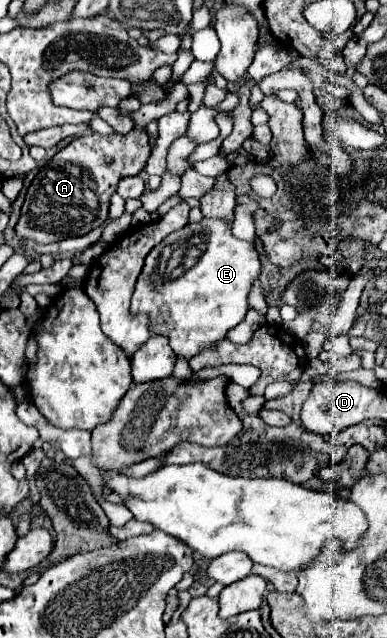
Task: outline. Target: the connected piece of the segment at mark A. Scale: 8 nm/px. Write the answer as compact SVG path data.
M134 127L126 135L82 135L58 151L32 179L22 205L16 233L36 243L56 243L68 237L82 237L100 227L108 217L110 197L122 177L138 175L150 157L148 135Z

